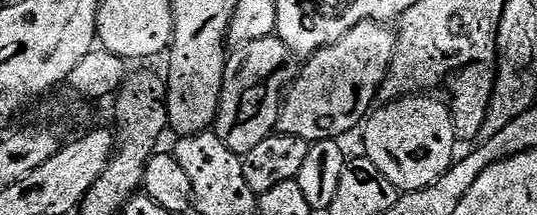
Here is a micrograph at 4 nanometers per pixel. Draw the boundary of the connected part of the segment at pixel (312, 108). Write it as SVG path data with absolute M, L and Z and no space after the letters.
M367 21L344 33L340 41L309 56L303 62L306 64L303 65L302 72L299 75L297 72L296 78L285 92L282 110L278 113L277 130L284 135L304 137L312 144L322 139L341 140L341 135L348 134L358 122L359 126L371 114L378 99L378 89L386 79L386 70L390 68L395 38L395 32L387 24Z

